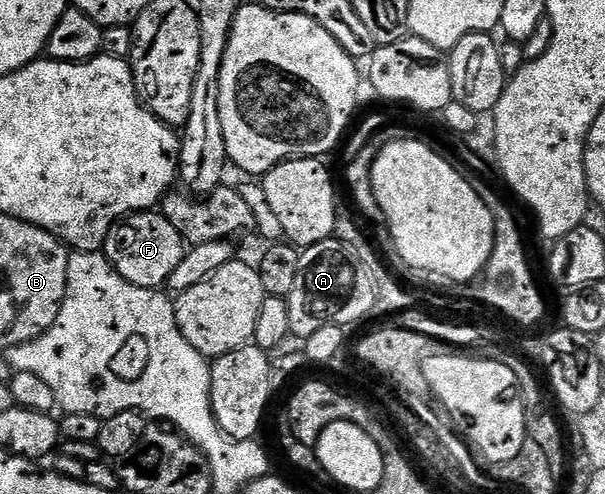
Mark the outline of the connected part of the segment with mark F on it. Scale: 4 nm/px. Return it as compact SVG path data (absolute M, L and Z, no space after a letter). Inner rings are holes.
M142 210L134 212L113 223L105 234L103 253L105 259L131 284L139 288L156 290L169 281L171 272L179 268L187 249L185 237L159 212Z

